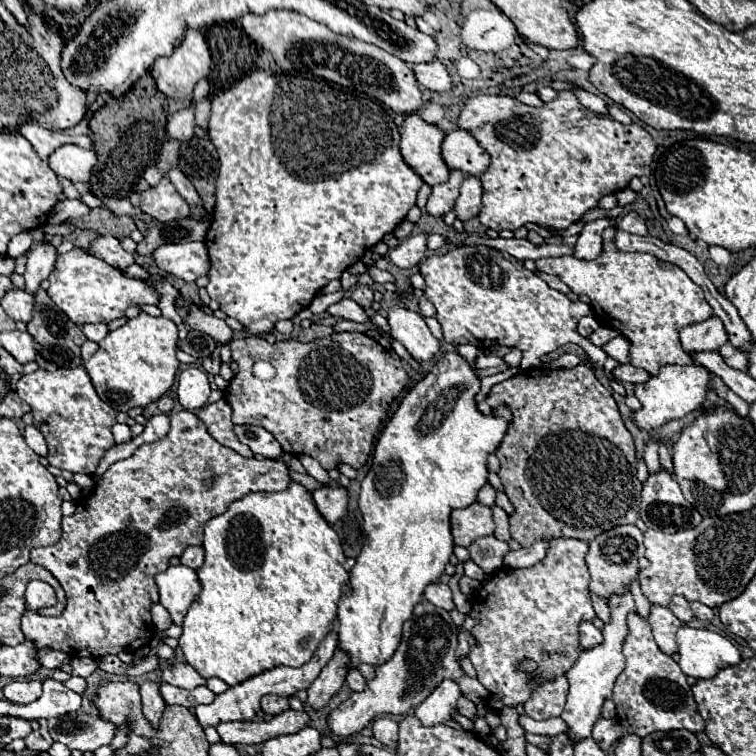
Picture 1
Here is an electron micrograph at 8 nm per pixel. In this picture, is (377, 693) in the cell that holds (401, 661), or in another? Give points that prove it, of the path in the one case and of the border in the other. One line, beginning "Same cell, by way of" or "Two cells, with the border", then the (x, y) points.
Same cell, by way of (387, 677)

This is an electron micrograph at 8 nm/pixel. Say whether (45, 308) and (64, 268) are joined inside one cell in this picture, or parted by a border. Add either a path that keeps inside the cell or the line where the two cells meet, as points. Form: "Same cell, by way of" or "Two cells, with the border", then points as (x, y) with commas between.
Two cells, with the border (47, 291), (55, 305), (62, 309), (63, 313), (75, 325), (80, 326)

